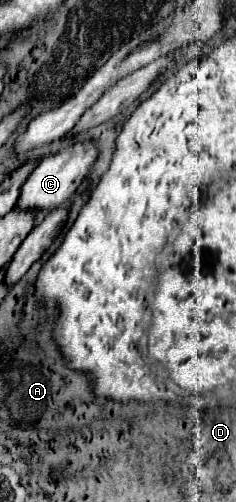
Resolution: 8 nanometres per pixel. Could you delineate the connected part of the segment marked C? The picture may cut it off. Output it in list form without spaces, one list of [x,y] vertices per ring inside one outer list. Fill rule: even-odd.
[[[80,142],[80,144],[76,144],[68,150],[62,150],[50,158],[44,158],[28,174],[28,180],[22,184],[20,200],[16,202],[16,208],[20,208],[22,212],[34,212],[34,214],[40,212],[40,218],[42,218],[42,214],[64,206],[70,200],[70,196],[76,192],[80,182],[86,178],[96,156],[98,156],[98,148],[94,146],[94,142]]]

